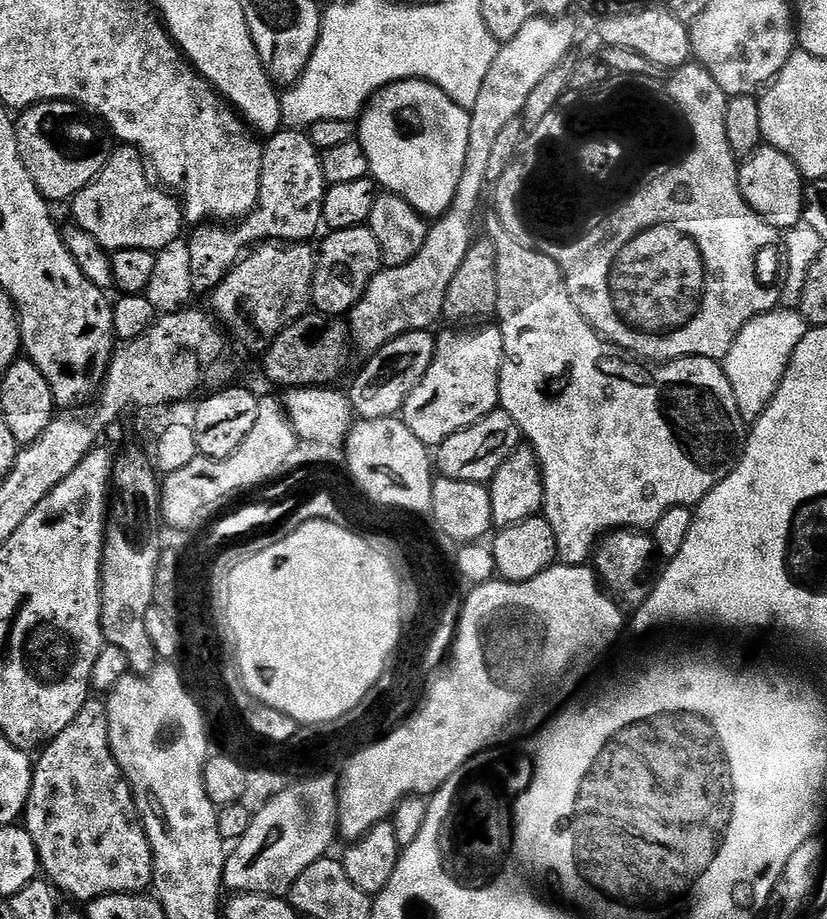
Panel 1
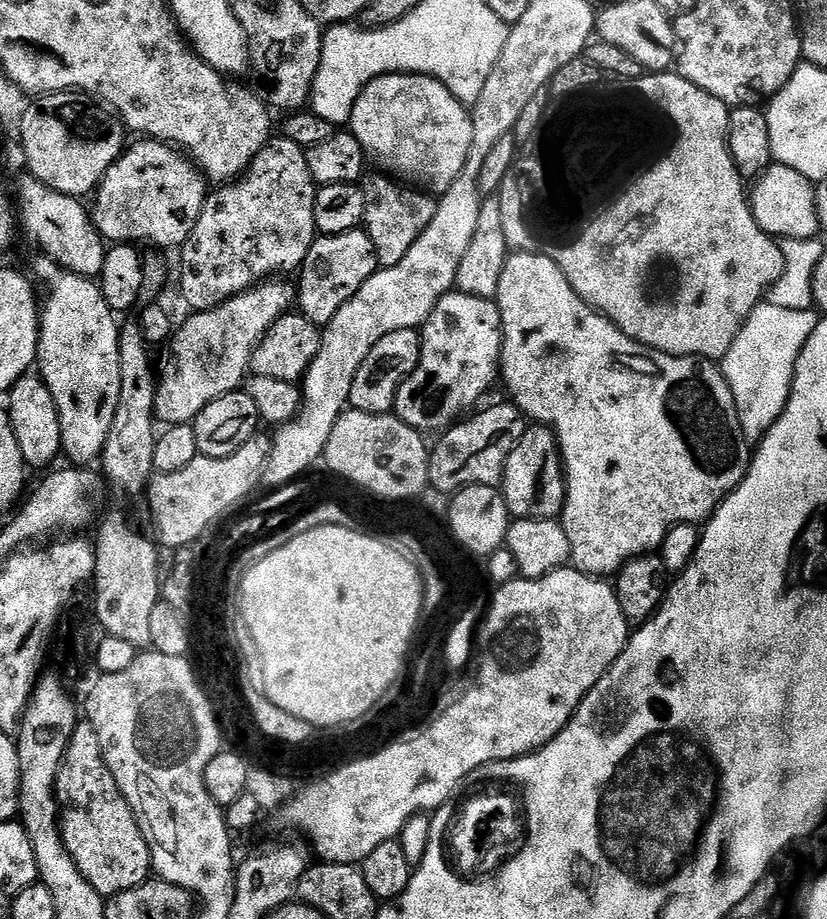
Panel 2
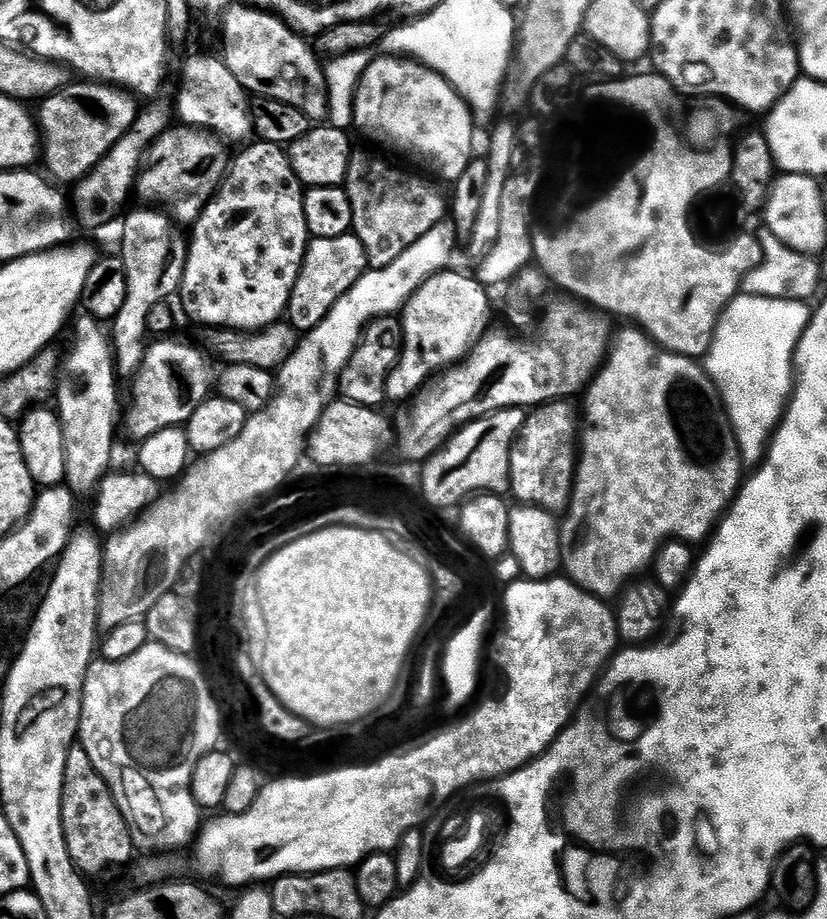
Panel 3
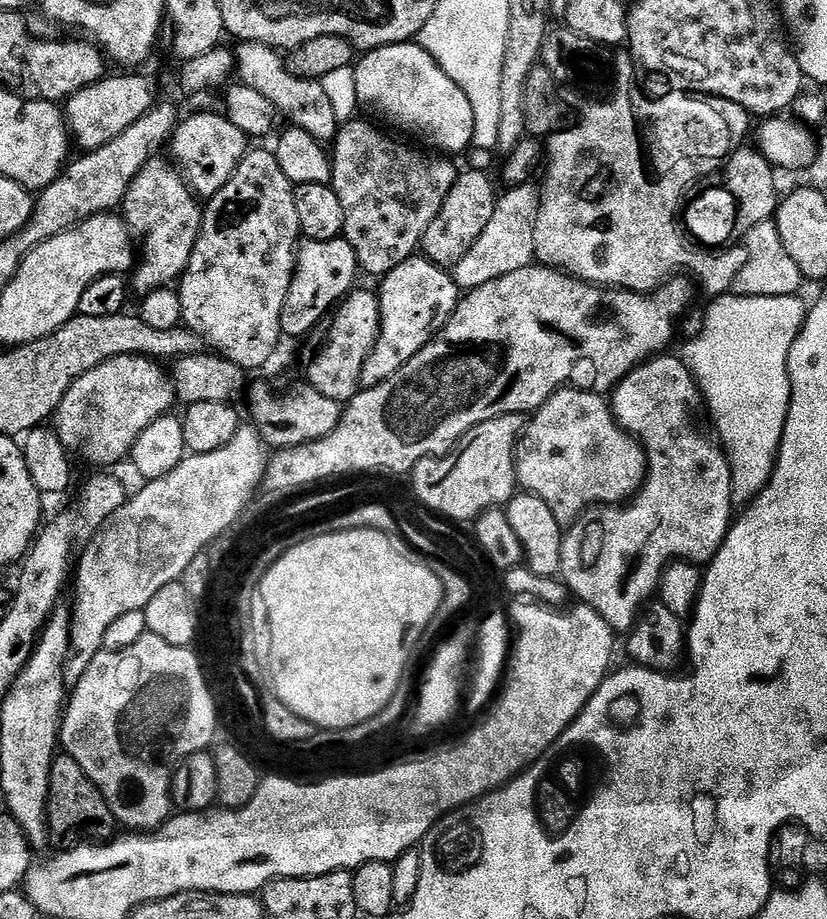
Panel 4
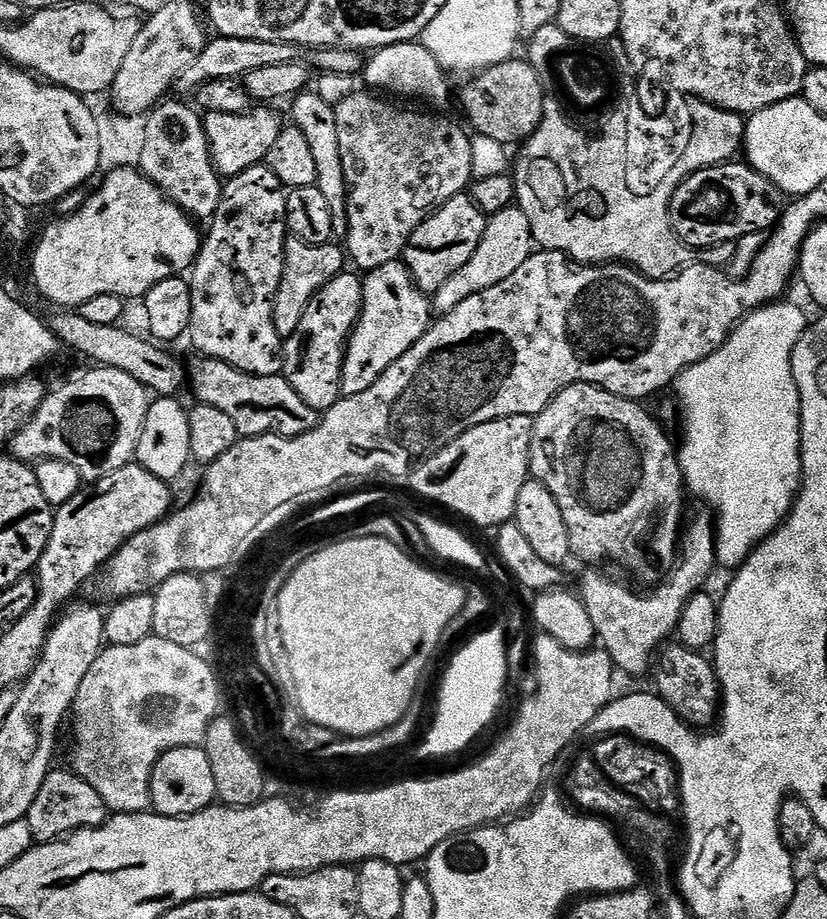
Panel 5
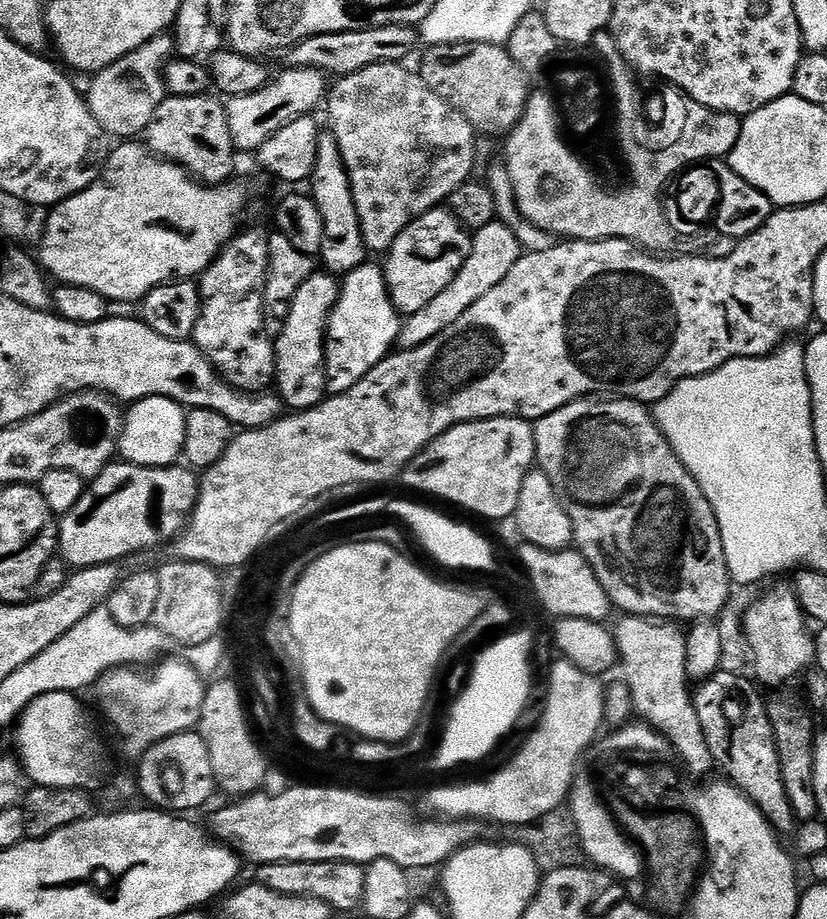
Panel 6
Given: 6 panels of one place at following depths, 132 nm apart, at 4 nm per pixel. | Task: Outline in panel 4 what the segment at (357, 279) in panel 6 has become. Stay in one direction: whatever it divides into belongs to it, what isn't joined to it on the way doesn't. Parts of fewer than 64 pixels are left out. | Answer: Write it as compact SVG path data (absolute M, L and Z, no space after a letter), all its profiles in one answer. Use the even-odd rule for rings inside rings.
M413 254L406 262L394 266L394 270L387 272L379 284L380 333L376 339L376 345L372 347L372 352L362 366L361 389L373 388L382 381L388 380L402 366L406 366L406 362L410 362L410 358L414 358L414 354L418 354L418 350L422 350L426 345L432 343L435 336L446 326L446 322L454 314L456 305L462 299L462 289L456 285L455 279L445 269L431 264L420 254Z

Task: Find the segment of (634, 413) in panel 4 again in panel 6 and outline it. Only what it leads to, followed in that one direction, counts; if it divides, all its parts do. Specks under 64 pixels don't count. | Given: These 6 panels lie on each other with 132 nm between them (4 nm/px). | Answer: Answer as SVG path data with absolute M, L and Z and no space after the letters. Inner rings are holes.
M625 615L614 627L619 667L624 667L623 683L632 695L632 711L649 728L667 738L671 751L696 776L713 771L712 755L698 722L686 670L686 632L679 623L657 622L642 616Z

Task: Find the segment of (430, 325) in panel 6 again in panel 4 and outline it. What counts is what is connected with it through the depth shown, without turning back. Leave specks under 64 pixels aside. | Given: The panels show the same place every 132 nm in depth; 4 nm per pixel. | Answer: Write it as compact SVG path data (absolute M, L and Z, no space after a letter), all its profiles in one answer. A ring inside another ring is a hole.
M531 187L508 188L497 199L494 214L490 214L490 222L486 230L470 246L470 254L462 258L454 269L456 285L462 290L471 290L478 286L486 286L486 282L496 280L506 274L514 274L514 270L527 268L536 260L534 246L534 230L536 229L536 213L538 211L538 196Z

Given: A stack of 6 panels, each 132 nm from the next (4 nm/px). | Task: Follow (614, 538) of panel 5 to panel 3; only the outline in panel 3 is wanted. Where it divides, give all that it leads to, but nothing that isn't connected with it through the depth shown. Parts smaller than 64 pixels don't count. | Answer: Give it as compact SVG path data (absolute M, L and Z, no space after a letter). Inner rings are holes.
M553 402L550 404L542 404L539 405L529 415L528 420L524 424L524 429L520 431L520 435L517 436L516 441L512 443L512 453L510 454L510 492L511 495L516 495L517 497L515 498L519 503L522 504L534 504L538 508L544 508L548 512L551 512L553 514L560 514L567 509L571 499L572 499L572 485L574 483L574 473L576 471L576 465L578 463L578 448L576 445L576 448L574 445L572 445L572 435L575 434L576 432L576 416L578 420L578 412L576 409L576 412L574 409L571 408L570 405L571 403L568 402Z

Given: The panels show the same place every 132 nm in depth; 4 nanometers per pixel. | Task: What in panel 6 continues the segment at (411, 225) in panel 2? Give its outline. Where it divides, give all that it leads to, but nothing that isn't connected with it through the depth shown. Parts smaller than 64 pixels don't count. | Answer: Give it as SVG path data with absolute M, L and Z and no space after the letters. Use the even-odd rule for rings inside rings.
M403 63L371 64L366 70L358 70L349 76L339 77L326 100L328 120L332 136L342 150L346 170L350 174L354 206L358 210L358 222L362 226L362 238L369 253L387 253L414 218L426 214L432 208L441 207L458 186L469 183L472 167L478 159L478 134L426 82L419 71L412 72Z

